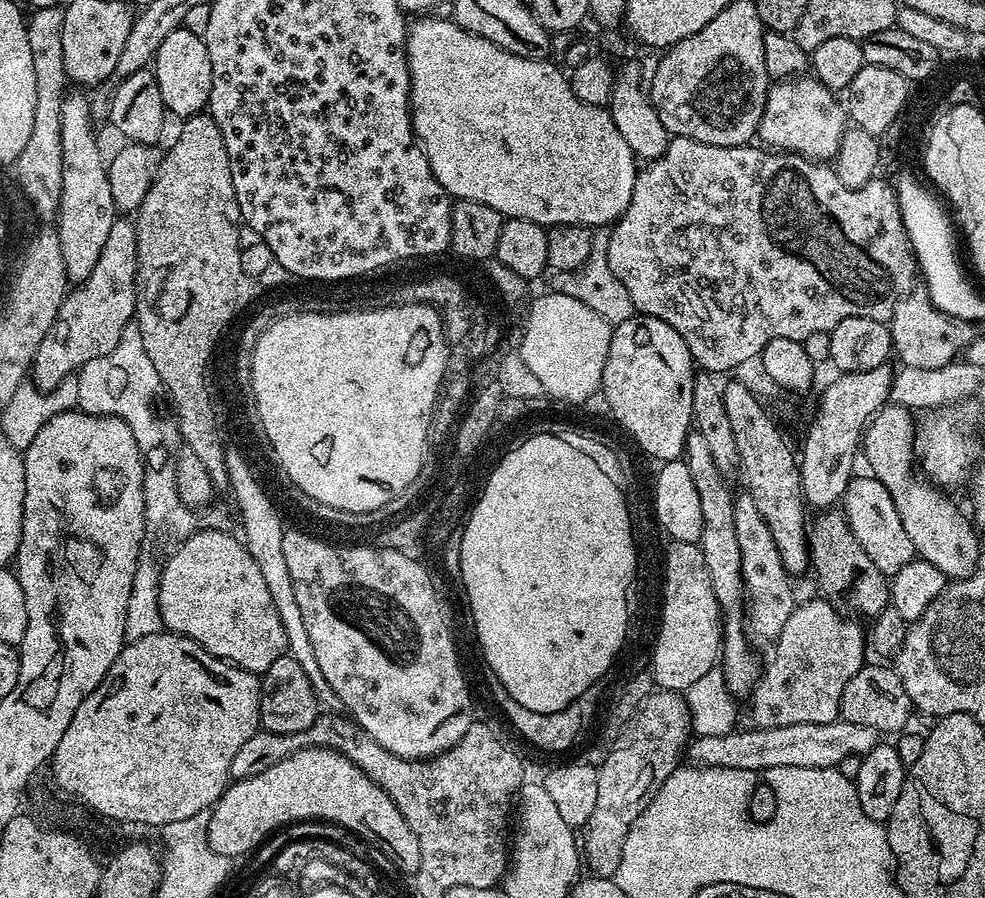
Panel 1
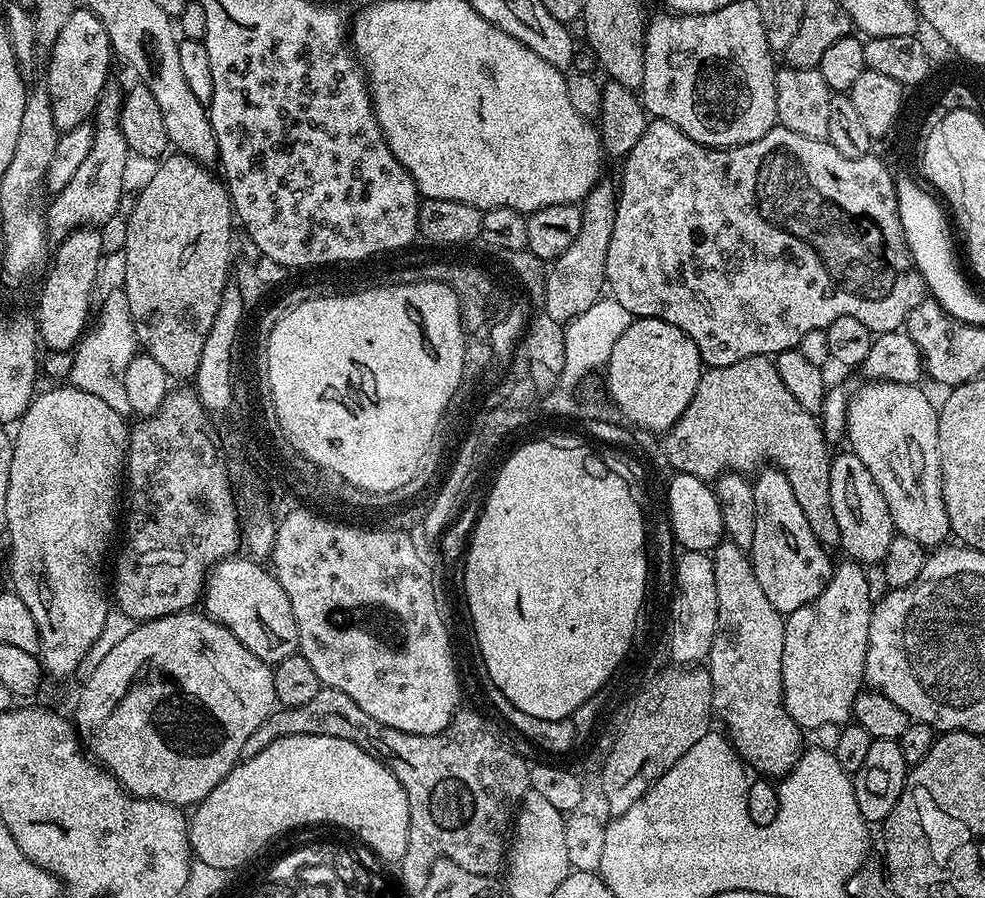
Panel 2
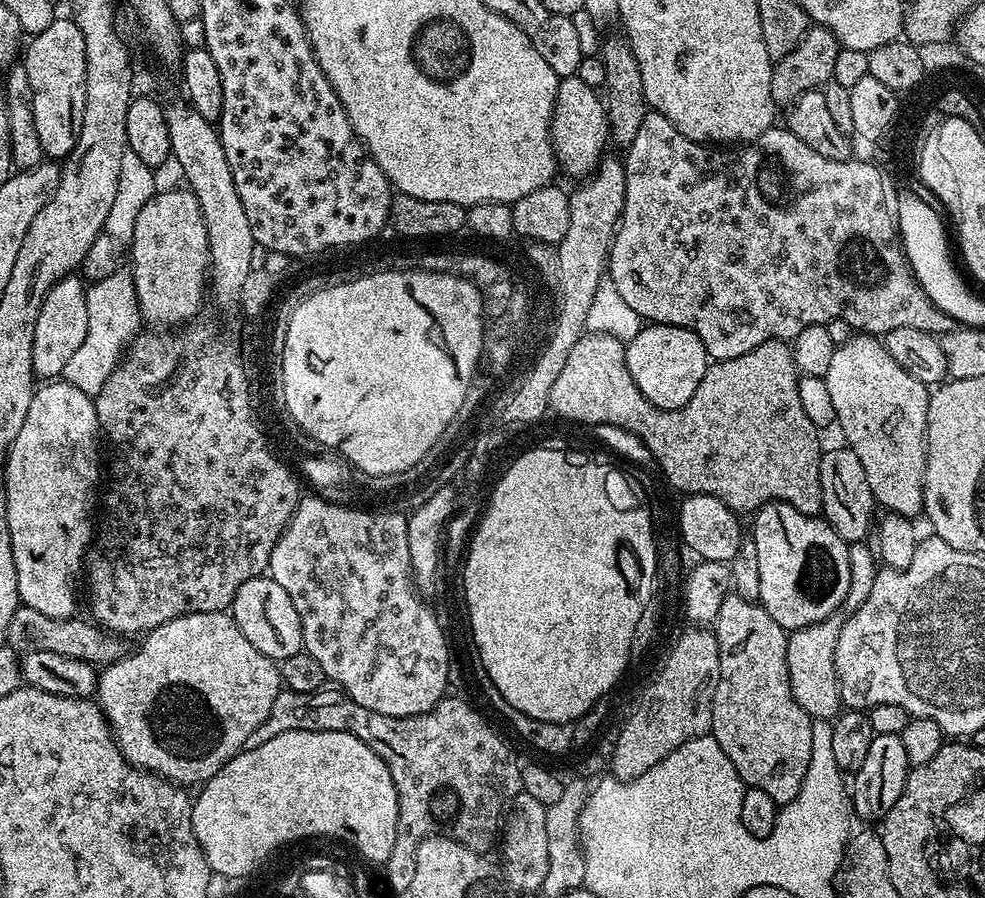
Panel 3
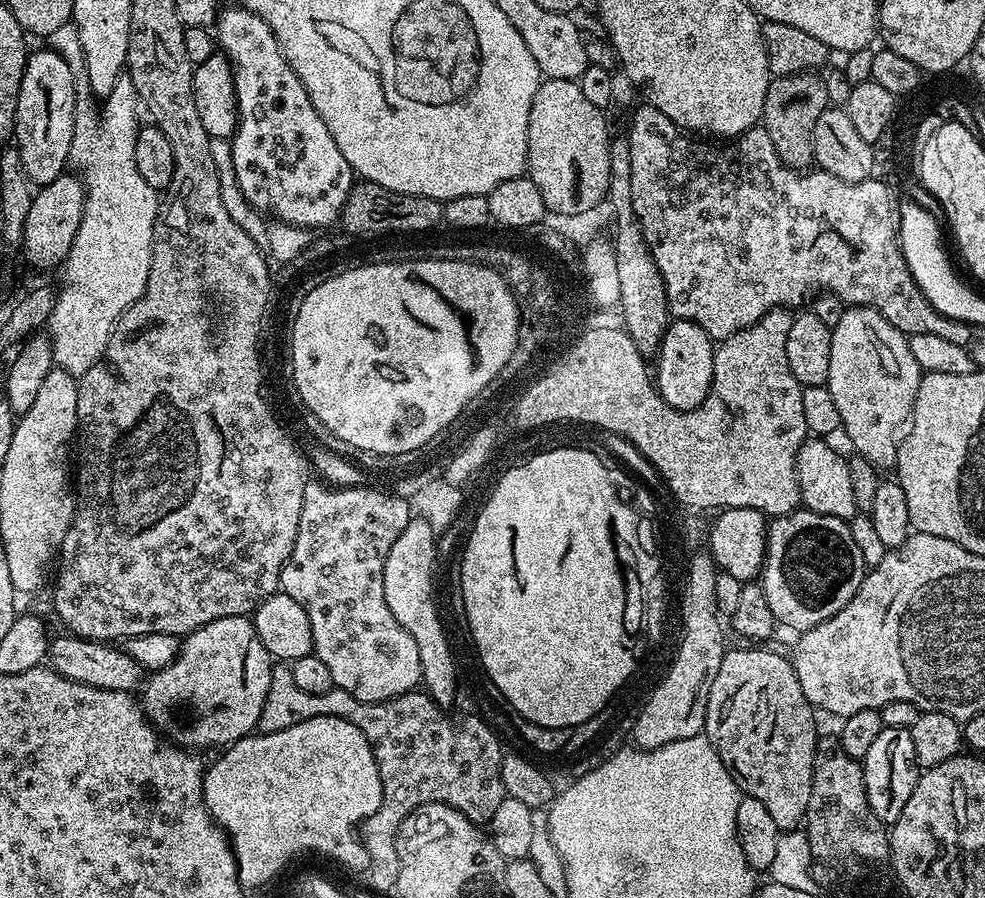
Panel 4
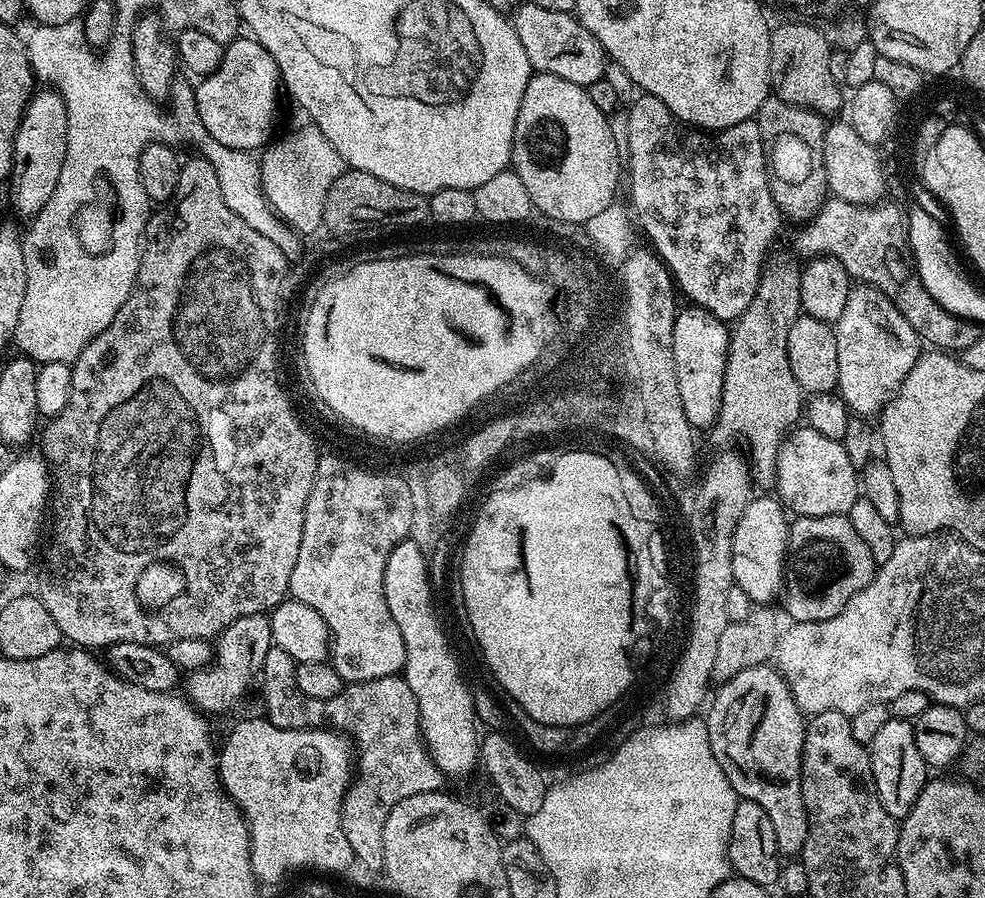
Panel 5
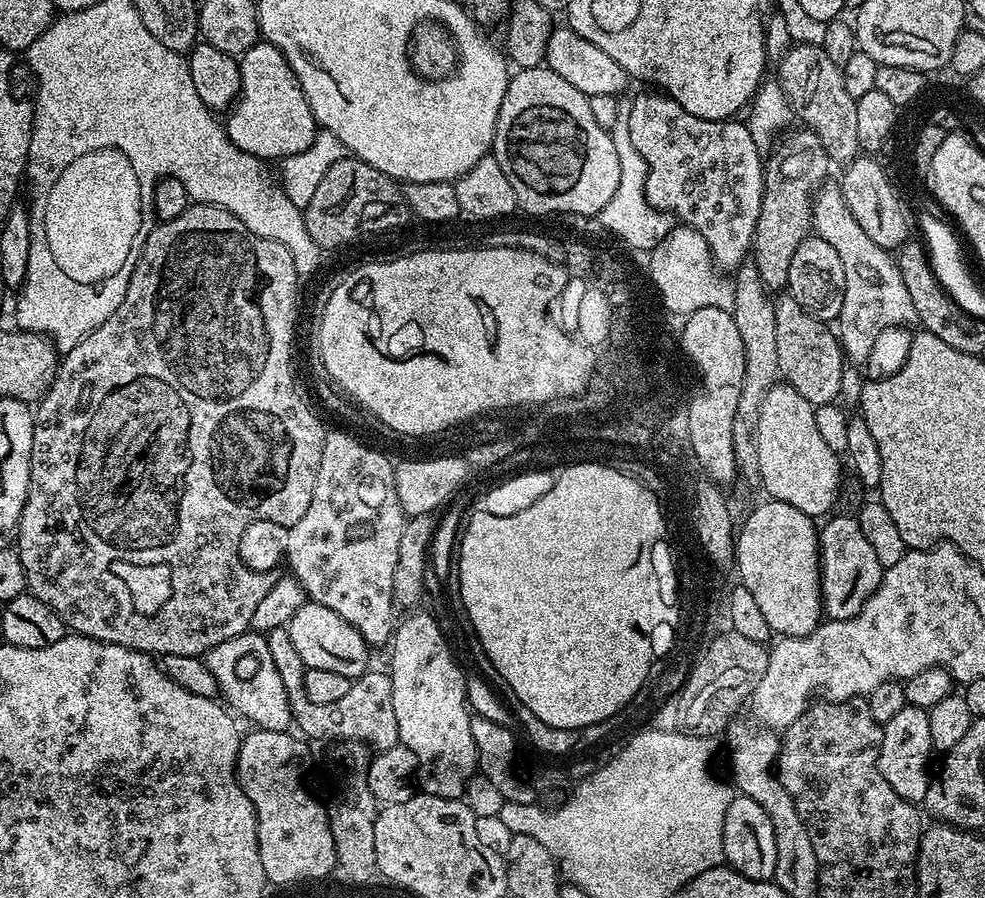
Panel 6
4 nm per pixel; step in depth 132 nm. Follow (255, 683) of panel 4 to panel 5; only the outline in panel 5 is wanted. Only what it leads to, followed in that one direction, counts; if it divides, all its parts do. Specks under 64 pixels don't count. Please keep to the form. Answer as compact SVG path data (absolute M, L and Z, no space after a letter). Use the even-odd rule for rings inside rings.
M259 612L238 618L238 622L234 622L225 632L220 633L215 641L214 663L187 677L187 699L205 714L226 711L243 694L251 678L253 681L259 673L262 658L266 658L266 650L273 646L271 615Z

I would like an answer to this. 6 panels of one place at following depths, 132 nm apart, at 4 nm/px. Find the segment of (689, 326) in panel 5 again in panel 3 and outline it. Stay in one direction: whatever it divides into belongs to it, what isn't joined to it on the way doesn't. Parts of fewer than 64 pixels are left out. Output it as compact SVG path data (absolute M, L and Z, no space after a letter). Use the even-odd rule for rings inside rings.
M649 323L641 327L640 333L627 341L624 357L630 378L634 378L640 393L659 408L686 406L686 402L694 398L694 390L698 390L698 382L702 382L710 363L706 346L702 346L698 334L669 324Z

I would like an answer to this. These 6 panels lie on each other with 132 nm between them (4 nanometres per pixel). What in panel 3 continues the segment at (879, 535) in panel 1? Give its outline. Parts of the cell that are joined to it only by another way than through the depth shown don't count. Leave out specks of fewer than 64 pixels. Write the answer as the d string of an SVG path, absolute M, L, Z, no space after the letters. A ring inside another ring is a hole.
M841 446L841 448L832 448L829 450L829 452L827 449L827 451L825 451L820 457L820 485L822 486L822 502L824 503L824 510L822 513L823 519L827 520L831 528L833 528L833 530L836 531L836 533L842 537L842 539L849 542L867 541L869 539L870 533L874 528L874 520L872 524L872 508L875 509L877 507L877 503L872 496L872 491L870 490L870 482L866 482L866 470L862 470L862 462L858 462L858 454L854 454L852 449L847 446Z

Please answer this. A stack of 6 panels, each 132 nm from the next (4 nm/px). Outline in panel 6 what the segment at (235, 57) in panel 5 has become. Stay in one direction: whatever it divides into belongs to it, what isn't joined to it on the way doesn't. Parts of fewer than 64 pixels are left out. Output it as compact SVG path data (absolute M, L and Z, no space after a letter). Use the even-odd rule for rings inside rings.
M258 42L239 57L238 63L240 95L234 107L227 113L228 120L226 119L226 131L234 146L265 162L280 162L284 157L293 156L310 147L318 135L318 123L310 108L310 102L282 50L270 43Z

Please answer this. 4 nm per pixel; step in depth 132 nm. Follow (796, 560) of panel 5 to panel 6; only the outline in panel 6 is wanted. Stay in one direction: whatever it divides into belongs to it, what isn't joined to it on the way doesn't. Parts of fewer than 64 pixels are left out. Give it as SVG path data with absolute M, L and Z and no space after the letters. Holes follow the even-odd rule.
M855 515L835 516L825 519L818 532L820 537L820 598L822 612L827 619L849 620L859 614L864 603L878 590L884 577L884 567L878 562L866 534L862 534L859 519Z

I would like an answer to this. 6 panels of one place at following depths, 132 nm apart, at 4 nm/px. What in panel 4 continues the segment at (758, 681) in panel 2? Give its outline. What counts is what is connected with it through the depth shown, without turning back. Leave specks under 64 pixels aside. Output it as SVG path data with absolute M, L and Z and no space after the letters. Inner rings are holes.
M768 646L748 647L752 648L725 651L722 666L718 666L718 675L714 677L714 686L710 686L703 735L714 746L718 758L722 758L726 770L730 770L741 793L758 798L758 802L766 806L770 818L774 818L774 826L778 826L781 833L786 833L799 829L808 815L812 767L818 743L817 713L806 694L802 694L802 686L798 686L796 671L787 655L779 656L764 648Z

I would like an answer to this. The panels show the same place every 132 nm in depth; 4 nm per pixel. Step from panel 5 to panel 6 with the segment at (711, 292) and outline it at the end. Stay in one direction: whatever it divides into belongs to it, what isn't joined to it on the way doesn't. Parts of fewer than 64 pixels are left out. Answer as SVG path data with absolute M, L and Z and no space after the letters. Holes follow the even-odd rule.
M656 90L628 104L631 141L648 167L645 194L649 203L662 212L672 213L679 223L690 225L702 235L709 244L715 263L724 270L735 270L745 263L752 235L756 232L766 183L766 164L760 161L762 151L751 137L747 123L740 121L739 124L738 121L736 118L703 120L682 110L674 97Z

